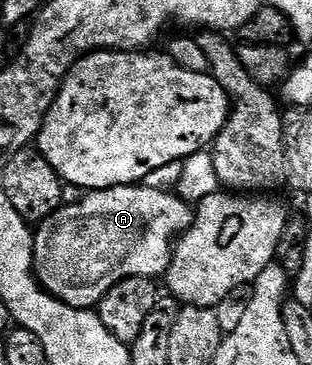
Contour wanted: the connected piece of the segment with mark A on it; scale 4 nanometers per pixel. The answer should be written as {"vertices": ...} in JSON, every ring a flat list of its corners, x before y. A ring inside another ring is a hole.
{"vertices":[[125,184,119,188,99,188,75,204,63,203,51,216,33,229,34,275,48,295,63,300,73,308,93,309,112,290,114,284,133,276,165,277,174,245,192,219,191,205,179,200,173,191]]}

